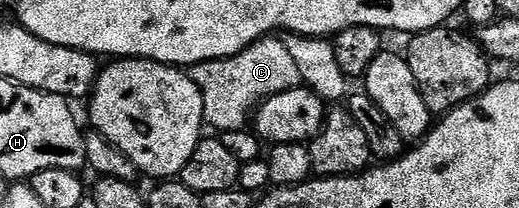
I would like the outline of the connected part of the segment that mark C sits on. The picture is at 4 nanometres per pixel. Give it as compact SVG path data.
M278 36L261 38L231 58L191 66L188 73L202 93L205 125L215 126L218 132L247 129L252 115L266 99L292 90L302 81L300 71L296 69L296 60L292 60L285 41Z

